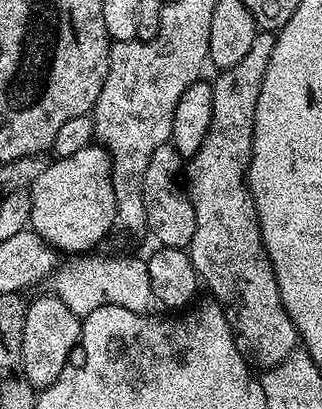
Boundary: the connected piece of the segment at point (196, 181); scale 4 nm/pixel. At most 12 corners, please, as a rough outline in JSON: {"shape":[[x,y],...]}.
{"shape":[[276,35],[212,81],[187,249],[239,354],[299,346],[247,183]]}

